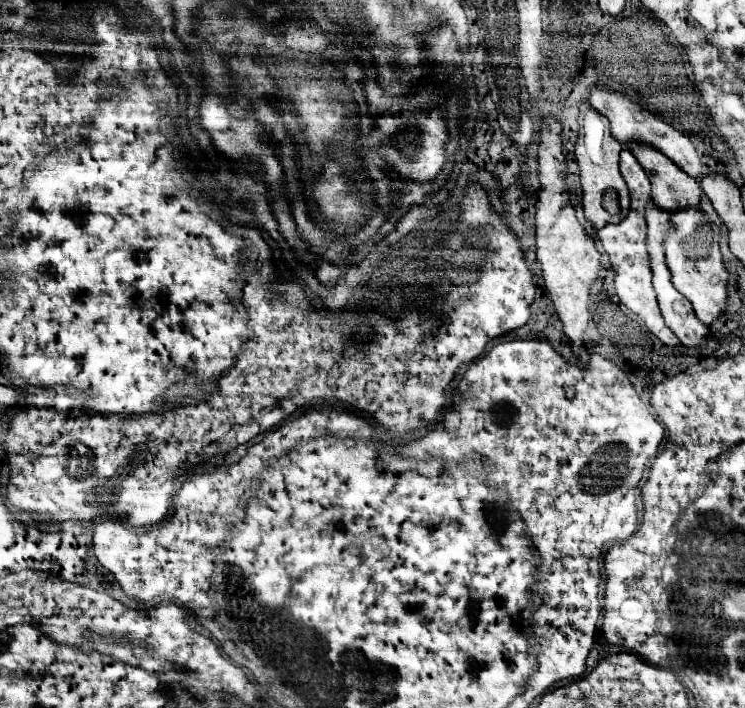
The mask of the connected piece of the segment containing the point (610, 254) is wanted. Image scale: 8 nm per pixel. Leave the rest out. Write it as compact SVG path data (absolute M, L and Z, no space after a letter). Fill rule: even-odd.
M629 149L621 151L619 169L621 169L621 175L623 175L629 191L631 191L631 211L621 223L607 225L607 227L599 229L599 235L597 230L597 239L601 241L604 249L600 254L601 267L599 267L599 273L601 271L613 271L613 285L617 289L617 295L619 295L621 303L627 305L633 313L637 313L645 321L649 331L655 337L659 337L667 347L677 347L681 341L665 325L663 315L661 315L659 305L657 305L655 289L651 285L651 265L649 265L649 251L647 251L647 223L645 223L645 203L651 197L649 195L651 185L649 185L649 179L645 177L645 171L639 165L639 161L631 155ZM611 267L613 267L613 270Z

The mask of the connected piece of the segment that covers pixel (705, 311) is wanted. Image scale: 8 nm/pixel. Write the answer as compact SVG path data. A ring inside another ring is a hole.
M681 209L673 217L675 233L665 241L667 265L673 275L673 285L679 293L683 293L691 303L701 323L715 323L727 307L727 281L729 271L723 265L723 255L719 251L719 227L709 221L705 211L701 209Z

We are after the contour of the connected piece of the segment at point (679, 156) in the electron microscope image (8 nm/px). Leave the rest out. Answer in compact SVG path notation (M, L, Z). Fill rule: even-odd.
M593 85L591 87L591 97L589 103L593 105L593 109L597 109L601 115L605 115L611 123L611 133L613 137L617 137L621 143L629 143L629 141L645 141L649 145L655 145L655 149L659 149L661 153L665 153L681 171L689 173L689 177L699 179L701 177L701 161L699 155L693 147L693 143L689 141L687 135L679 133L677 129L673 129L671 125L667 125L665 121L657 119L653 113L649 113L647 109L643 109L639 103L627 99L623 93L617 91L609 91L603 87Z

